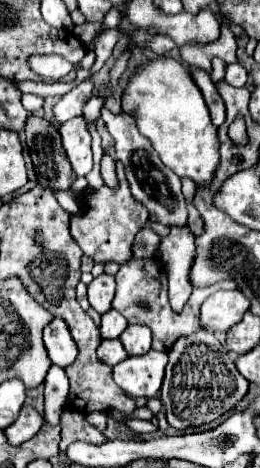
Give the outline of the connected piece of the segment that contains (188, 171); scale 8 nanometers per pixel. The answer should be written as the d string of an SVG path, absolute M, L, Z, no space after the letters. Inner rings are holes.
M157 58L143 66L123 92L123 108L135 110L141 134L151 140L165 166L179 178L191 178L195 186L211 184L219 166L217 126L213 126L203 96L191 82L185 64L173 58Z

